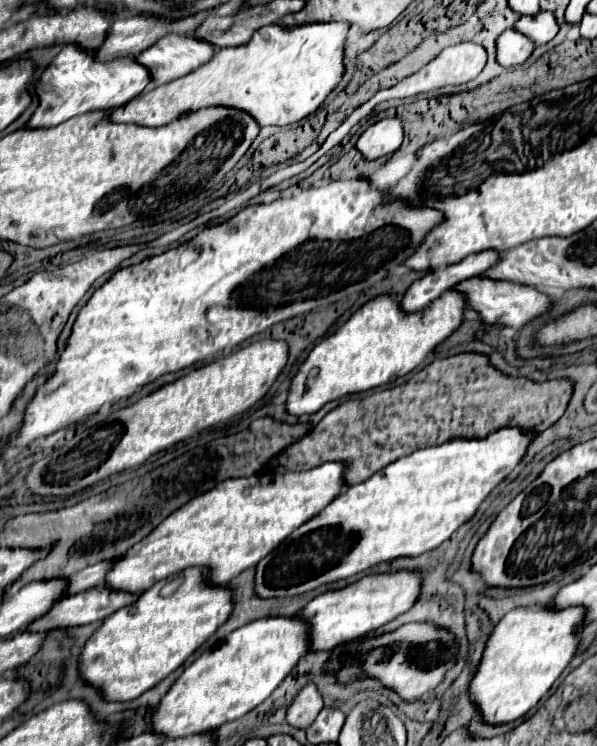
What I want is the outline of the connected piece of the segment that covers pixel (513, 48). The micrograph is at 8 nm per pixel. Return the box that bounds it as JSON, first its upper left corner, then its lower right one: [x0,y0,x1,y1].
[497,29,535,67]

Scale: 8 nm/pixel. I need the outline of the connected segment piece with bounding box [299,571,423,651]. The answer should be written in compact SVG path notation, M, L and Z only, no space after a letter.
M395 571L395 573L373 573L373 575L365 575L359 581L343 587L343 589L335 589L335 591L327 591L319 597L315 597L305 609L299 611L299 615L303 615L309 621L309 633L311 633L311 649L313 651L331 651L335 645L343 643L343 641L351 641L357 639L369 631L381 629L385 623L397 619L399 615L403 615L405 611L409 611L409 607L413 607L413 603L417 603L417 595L421 595L421 579L423 579L423 571Z

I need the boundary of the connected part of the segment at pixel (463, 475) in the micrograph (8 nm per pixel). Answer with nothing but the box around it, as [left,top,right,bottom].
[257,427,537,597]

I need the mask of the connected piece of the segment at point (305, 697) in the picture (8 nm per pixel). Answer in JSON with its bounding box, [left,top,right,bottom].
[287,685,323,729]

